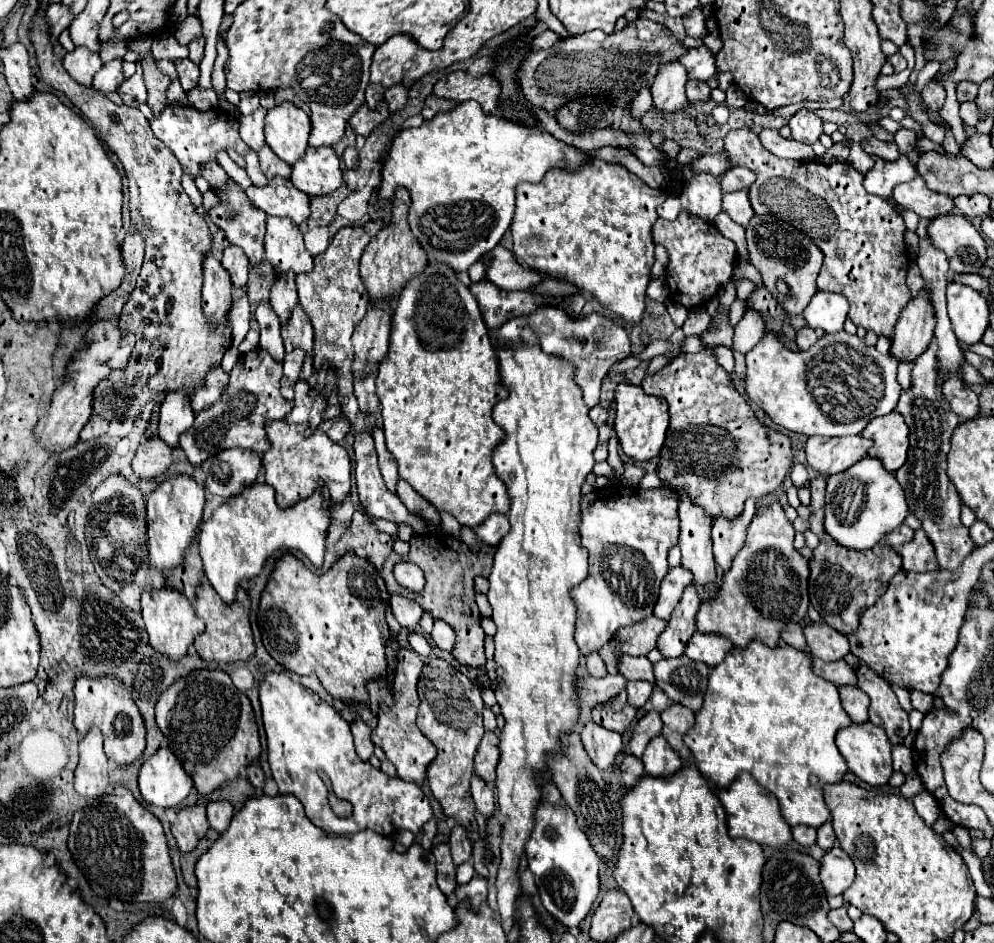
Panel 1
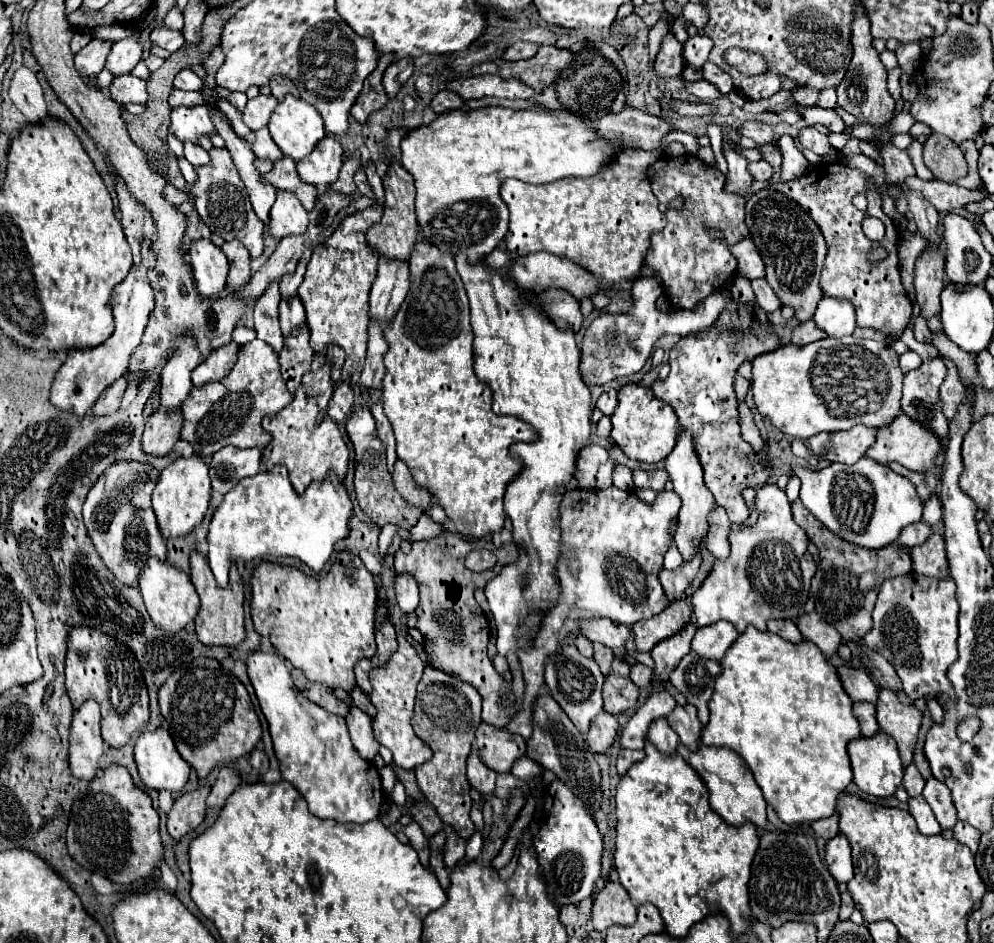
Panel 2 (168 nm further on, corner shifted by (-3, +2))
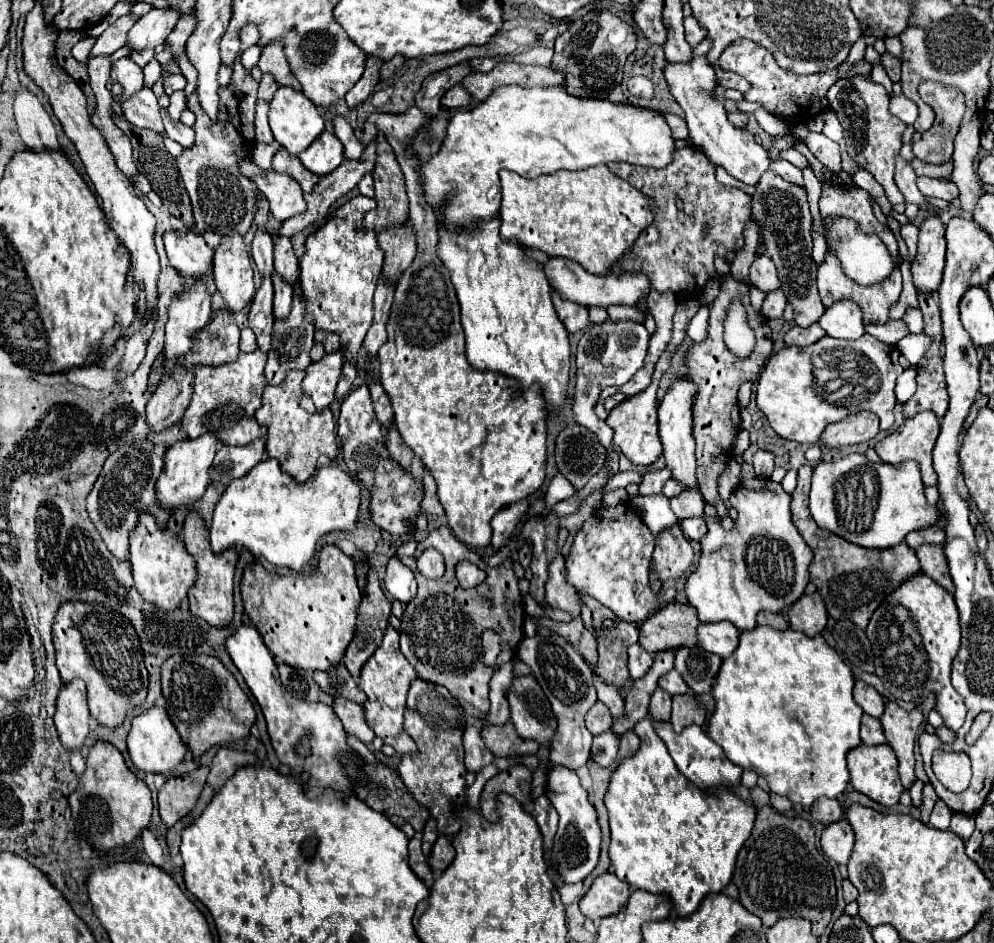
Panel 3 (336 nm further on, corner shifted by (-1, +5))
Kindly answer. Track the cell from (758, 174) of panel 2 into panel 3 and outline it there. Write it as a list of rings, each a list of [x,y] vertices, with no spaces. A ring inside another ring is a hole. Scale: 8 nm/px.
[[[781,158],[773,160],[771,166],[769,166],[769,170],[773,170],[775,174],[779,174],[781,178],[785,178],[785,180],[789,180],[789,182],[793,182],[793,184],[803,186],[803,174],[801,174],[801,170],[799,170],[797,166],[789,164],[787,160],[781,160]]]

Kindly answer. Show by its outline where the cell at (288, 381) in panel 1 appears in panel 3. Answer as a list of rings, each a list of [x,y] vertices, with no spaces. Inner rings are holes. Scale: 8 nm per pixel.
[[[295,290],[289,318],[273,324],[273,348],[269,350],[269,360],[265,366],[265,378],[273,386],[279,386],[289,370],[305,370],[305,366],[311,364],[309,350],[313,346],[315,330],[311,330],[313,326],[305,318],[299,296],[299,290]]]

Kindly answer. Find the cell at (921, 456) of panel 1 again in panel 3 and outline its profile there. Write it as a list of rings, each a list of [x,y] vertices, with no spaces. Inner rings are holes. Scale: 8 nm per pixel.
[[[893,320],[887,324],[867,324],[867,334],[875,336],[877,340],[886,344],[896,345],[897,342],[909,334],[909,328],[905,326],[903,320]]]

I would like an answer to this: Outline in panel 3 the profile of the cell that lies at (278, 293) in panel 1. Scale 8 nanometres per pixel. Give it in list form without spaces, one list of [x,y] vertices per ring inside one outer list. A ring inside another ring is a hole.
[[[289,238],[275,240],[275,272],[285,278],[285,282],[295,284],[299,276],[299,258],[293,252]]]

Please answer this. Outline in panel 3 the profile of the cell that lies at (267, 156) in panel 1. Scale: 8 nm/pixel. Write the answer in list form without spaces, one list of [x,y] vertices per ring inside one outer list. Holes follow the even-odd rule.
[[[257,102],[257,114],[255,114],[255,142],[271,144],[271,142],[275,140],[273,134],[271,134],[269,122],[267,122],[267,112],[269,112],[269,104]]]

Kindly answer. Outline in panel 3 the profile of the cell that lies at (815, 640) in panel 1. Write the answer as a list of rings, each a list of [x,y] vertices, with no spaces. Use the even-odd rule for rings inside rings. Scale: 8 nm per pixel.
[[[819,594],[801,596],[789,610],[789,624],[793,630],[799,630],[807,636],[817,636],[827,626],[827,612]]]

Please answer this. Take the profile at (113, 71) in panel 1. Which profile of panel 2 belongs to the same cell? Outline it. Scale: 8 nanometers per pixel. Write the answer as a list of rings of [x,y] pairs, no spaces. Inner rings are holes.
[[[133,35],[133,37],[125,37],[121,41],[117,41],[107,57],[107,69],[113,75],[121,75],[121,73],[131,73],[133,67],[141,61],[143,57],[143,43],[141,43],[141,35]]]

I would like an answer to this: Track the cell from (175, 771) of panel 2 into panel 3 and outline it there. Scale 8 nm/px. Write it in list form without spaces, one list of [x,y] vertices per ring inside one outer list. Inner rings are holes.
[[[149,708],[145,712],[141,712],[139,716],[133,718],[131,724],[131,732],[127,738],[127,746],[129,746],[129,756],[131,762],[141,770],[141,772],[151,772],[151,774],[163,774],[169,776],[185,758],[185,744],[181,742],[181,736],[177,734],[177,730],[173,728],[169,716],[165,710],[161,708]]]

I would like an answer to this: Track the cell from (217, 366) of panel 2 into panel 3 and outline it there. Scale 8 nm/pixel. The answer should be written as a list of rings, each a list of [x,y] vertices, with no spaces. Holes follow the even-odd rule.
[[[217,312],[215,318],[197,336],[197,350],[185,358],[185,368],[221,366],[239,356],[239,328],[229,312]]]

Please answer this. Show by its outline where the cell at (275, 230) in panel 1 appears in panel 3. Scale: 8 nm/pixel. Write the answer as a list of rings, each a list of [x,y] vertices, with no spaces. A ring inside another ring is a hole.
[[[267,170],[267,174],[257,178],[257,188],[261,188],[261,192],[269,198],[269,210],[275,220],[285,222],[295,214],[305,212],[303,190],[287,174]]]

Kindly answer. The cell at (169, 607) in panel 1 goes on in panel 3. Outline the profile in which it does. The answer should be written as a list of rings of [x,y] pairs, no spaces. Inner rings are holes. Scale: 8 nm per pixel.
[[[141,512],[137,530],[131,538],[129,562],[133,566],[133,578],[139,594],[143,600],[155,604],[161,610],[175,610],[187,598],[187,592],[197,578],[195,562],[185,550],[183,540],[167,530],[161,530],[149,512]]]

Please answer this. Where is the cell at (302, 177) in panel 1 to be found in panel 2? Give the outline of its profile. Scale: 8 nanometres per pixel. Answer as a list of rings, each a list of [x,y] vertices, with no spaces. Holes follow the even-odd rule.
[[[331,135],[323,137],[323,141],[319,141],[315,145],[315,149],[297,163],[297,171],[299,177],[305,183],[311,183],[315,187],[325,187],[337,181],[339,169],[343,165],[341,161],[343,157],[343,149],[339,145],[339,141]]]

